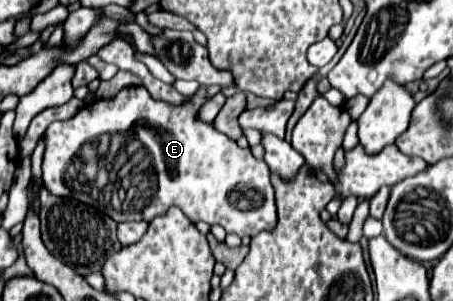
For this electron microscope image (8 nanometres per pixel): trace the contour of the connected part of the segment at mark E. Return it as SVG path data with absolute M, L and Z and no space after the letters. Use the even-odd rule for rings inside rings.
M204 86L198 90L198 94L192 98L192 104L184 104L184 108L172 108L172 104L160 104L158 100L152 100L146 88L124 88L112 100L94 100L80 108L74 118L50 124L44 132L44 186L54 196L76 198L94 206L96 210L108 214L114 222L138 220L138 212L142 220L150 222L154 216L164 214L170 206L180 206L192 222L204 220L208 224L220 224L226 232L234 232L238 236L256 236L262 230L274 228L278 216L268 164L264 164L264 160L256 160L250 154L250 148L240 148L226 134L220 134L212 124L204 124L198 118L198 110L206 102L204 90ZM112 138L118 140L116 154L110 154ZM64 168L68 168L68 184L64 180ZM98 172L104 174L104 178L98 180Z

